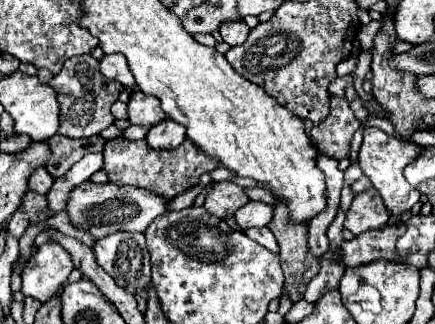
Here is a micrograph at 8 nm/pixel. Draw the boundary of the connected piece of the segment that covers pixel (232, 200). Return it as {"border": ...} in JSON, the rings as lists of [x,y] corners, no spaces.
{"border":[[[220,181],[214,183],[212,189],[206,193],[204,209],[218,219],[226,219],[226,217],[234,217],[234,213],[240,207],[244,207],[244,203],[248,201],[250,197],[244,193],[242,187],[238,187],[232,181]]]}

